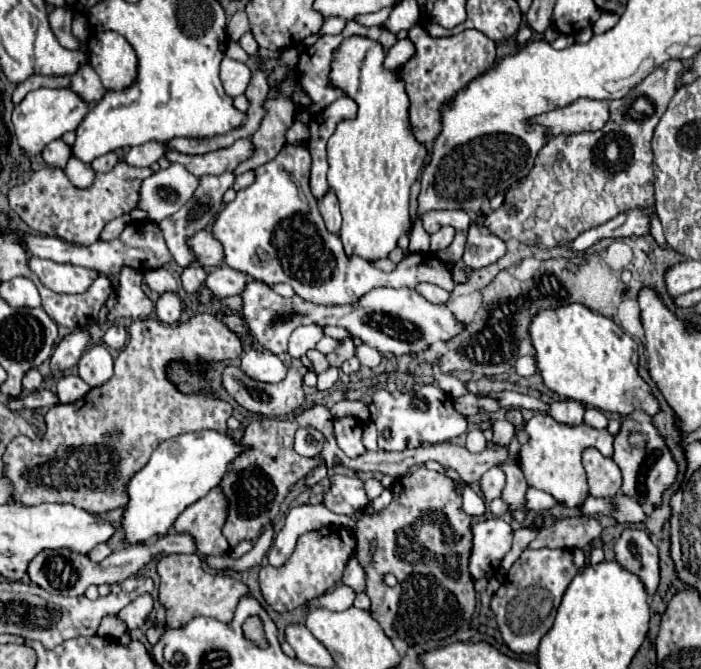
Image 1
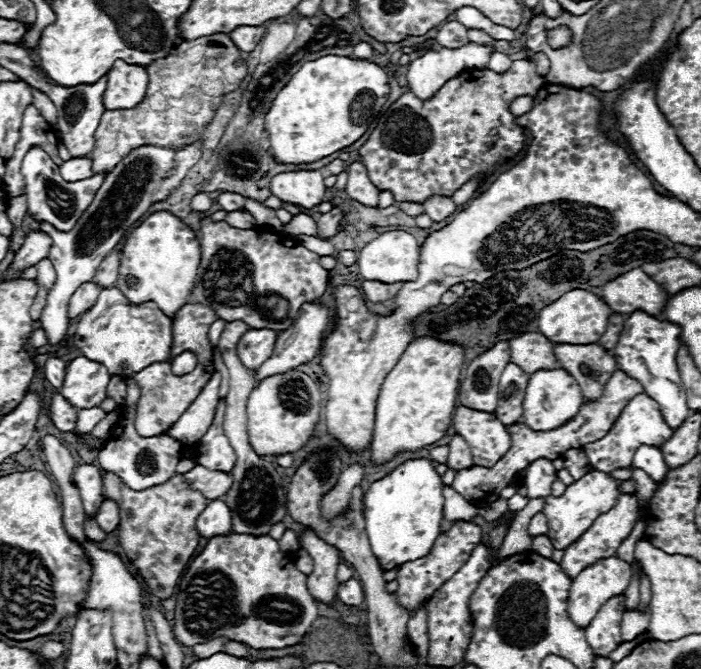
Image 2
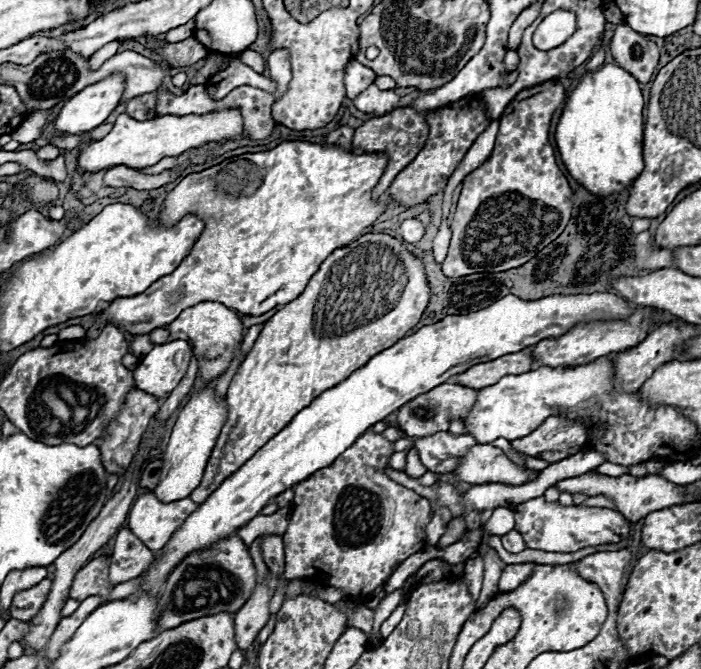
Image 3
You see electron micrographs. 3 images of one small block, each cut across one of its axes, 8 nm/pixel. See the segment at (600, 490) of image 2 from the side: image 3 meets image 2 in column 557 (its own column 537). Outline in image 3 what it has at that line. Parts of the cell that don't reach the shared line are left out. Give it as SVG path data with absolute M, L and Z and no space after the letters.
M542 496L512 506L512 510L516 516L516 530L524 536L526 546L536 550L546 550L546 552L578 552L588 546L618 544L630 538L630 530L632 530L632 522L628 522L616 510L560 506L558 502L548 504Z

